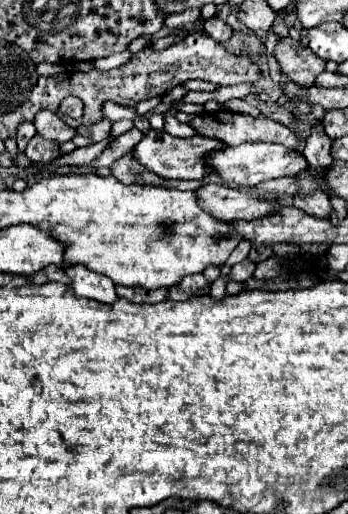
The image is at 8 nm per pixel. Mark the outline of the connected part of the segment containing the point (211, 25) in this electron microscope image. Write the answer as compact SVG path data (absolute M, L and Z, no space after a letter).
M210 17L204 23L204 33L208 33L214 41L224 43L224 41L228 41L232 37L232 27L228 23L224 23L222 19L218 19L218 17Z

